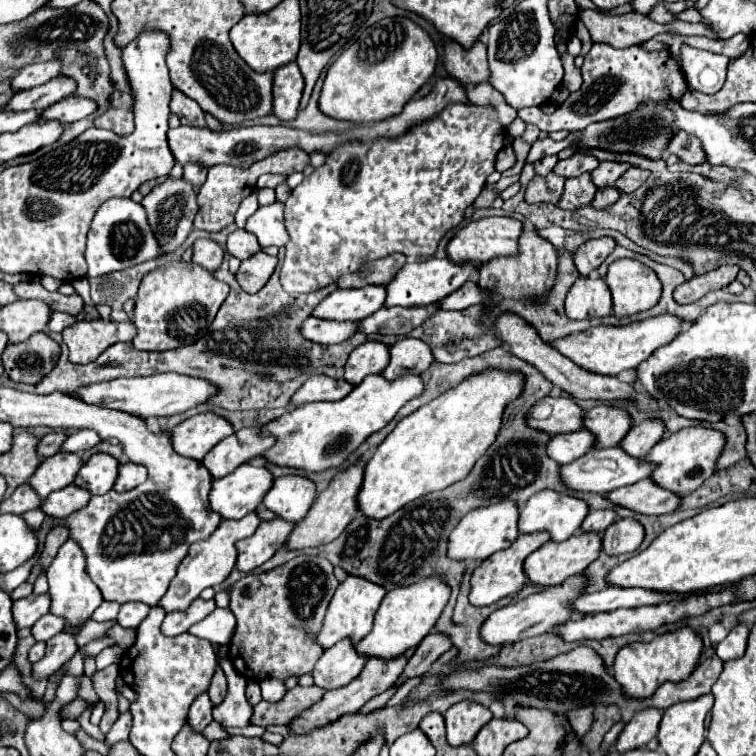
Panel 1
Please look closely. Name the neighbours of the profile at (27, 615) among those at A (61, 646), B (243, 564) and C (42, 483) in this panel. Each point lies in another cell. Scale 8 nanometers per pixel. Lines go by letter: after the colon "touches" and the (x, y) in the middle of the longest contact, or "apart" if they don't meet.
A: apart
B: apart
C: apart

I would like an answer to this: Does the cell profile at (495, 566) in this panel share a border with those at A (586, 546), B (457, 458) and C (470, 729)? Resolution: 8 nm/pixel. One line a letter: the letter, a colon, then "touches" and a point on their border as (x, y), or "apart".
A: touches (528, 556)
B: apart
C: apart

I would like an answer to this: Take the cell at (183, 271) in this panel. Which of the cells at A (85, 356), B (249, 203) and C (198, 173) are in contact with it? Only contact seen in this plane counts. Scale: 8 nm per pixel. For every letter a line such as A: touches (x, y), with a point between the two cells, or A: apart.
A: touches (135, 328)
B: apart
C: apart

